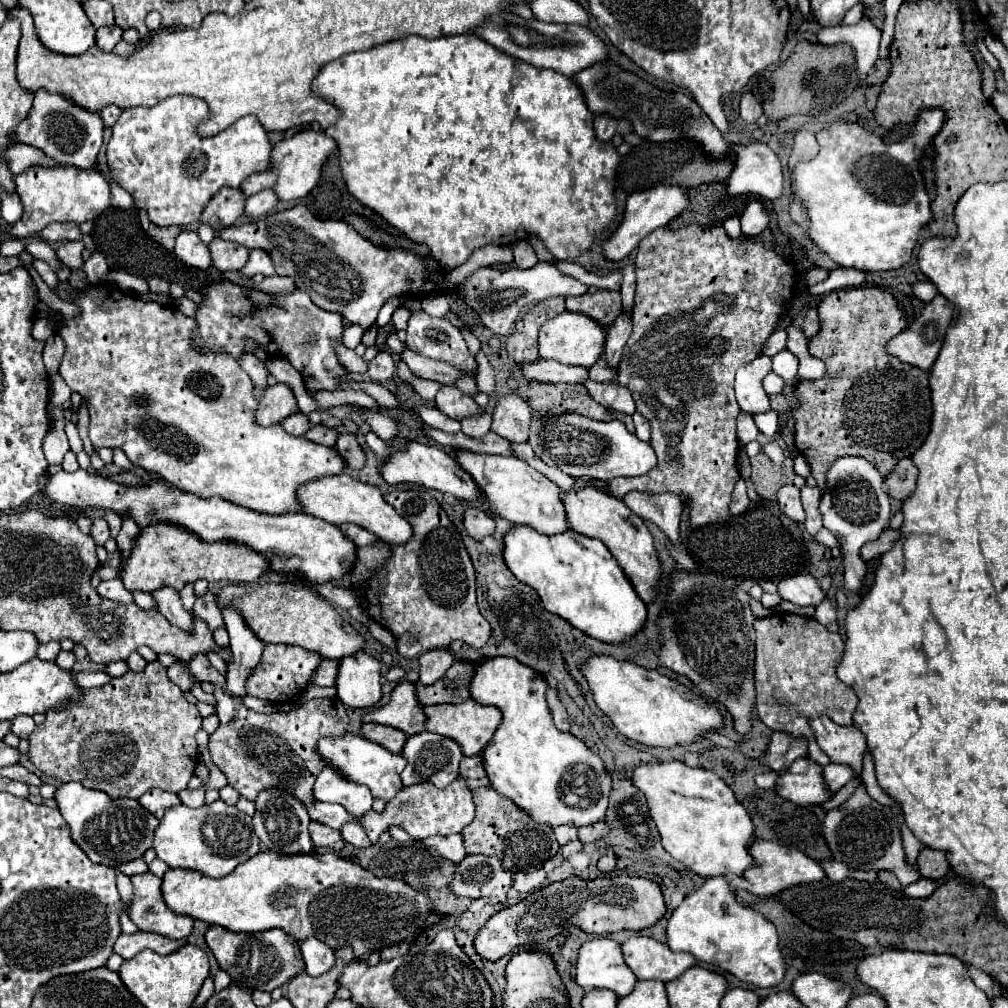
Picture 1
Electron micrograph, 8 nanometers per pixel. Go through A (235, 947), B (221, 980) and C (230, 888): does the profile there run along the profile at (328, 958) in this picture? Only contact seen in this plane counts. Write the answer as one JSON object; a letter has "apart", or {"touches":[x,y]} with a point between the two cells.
{"A":{"touches":[301,956]},"B":"apart","C":{"touches":[319,940]}}

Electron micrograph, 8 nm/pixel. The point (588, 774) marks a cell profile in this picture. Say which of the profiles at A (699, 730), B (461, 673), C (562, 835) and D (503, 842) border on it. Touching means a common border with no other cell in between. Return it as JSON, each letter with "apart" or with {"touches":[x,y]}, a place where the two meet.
{"A":"apart","B":{"touches":[471,680]},"C":{"touches":[566,825]},"D":{"touches":[520,807]}}

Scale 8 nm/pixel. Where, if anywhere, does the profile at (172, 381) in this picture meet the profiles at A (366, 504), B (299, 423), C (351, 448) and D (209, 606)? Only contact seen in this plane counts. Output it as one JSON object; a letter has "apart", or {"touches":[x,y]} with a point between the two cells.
{"A":{"touches":[309,482]},"B":{"touches":[289,433]},"C":{"touches":[342,457]},"D":"apart"}

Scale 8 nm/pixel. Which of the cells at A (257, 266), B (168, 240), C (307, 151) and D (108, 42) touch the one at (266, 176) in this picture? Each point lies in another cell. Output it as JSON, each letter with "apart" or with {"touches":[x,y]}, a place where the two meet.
{"A":"apart","B":"apart","C":{"touches":[277,174]},"D":"apart"}

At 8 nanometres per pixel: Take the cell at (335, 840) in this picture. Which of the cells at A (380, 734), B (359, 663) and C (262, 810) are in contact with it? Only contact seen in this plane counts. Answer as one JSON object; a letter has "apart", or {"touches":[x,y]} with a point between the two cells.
{"A":"apart","B":"apart","C":{"touches":[309,834]}}

